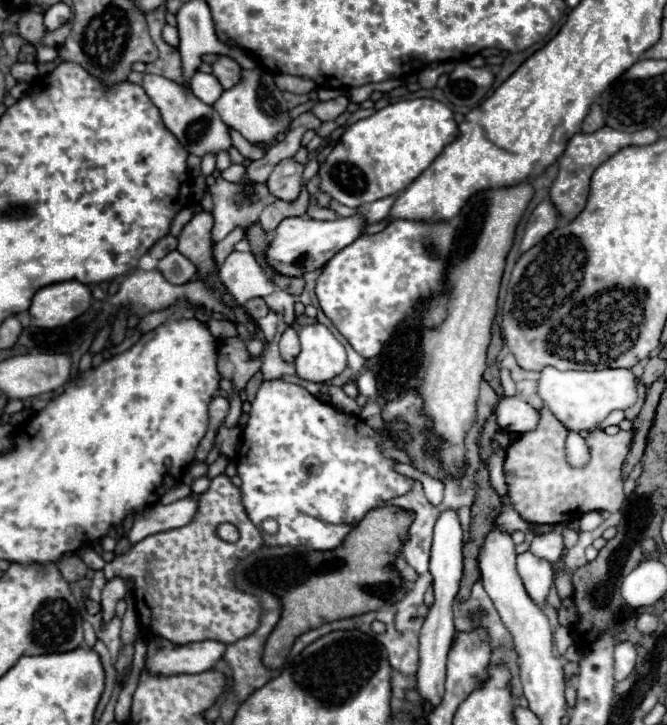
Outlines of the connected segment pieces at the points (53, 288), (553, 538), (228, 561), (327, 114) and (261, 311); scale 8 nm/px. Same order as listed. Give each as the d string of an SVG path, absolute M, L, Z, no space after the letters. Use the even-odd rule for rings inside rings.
M76 280L44 286L32 298L30 306L32 324L38 328L64 326L78 318L80 314L84 314L90 308L90 302L92 302L90 288Z
M560 532L540 534L532 540L530 552L534 552L540 558L546 558L548 562L556 562L562 558L562 552L564 552L564 538Z
M226 474L212 478L210 488L200 494L196 518L168 532L158 532L134 544L128 554L116 556L104 566L108 580L120 576L134 578L136 614L146 638L166 638L172 644L190 644L196 640L244 638L260 626L262 604L254 594L246 594L234 584L234 568L242 558L258 552L264 540L246 514L242 492ZM230 522L238 528L240 540L230 544L218 538L216 528Z
M338 96L334 100L328 102L318 102L312 112L322 120L322 122L334 122L344 110L348 108L348 98L346 96Z
M252 298L252 300L248 300L248 302L246 302L246 308L252 312L252 316L254 316L256 320L260 320L262 316L266 316L266 314L270 312L262 298Z

